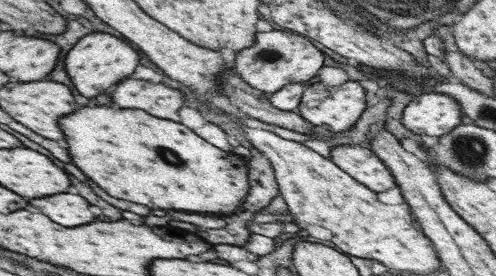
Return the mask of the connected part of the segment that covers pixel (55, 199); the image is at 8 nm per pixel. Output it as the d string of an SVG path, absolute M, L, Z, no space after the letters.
M56 194L32 200L32 206L46 216L52 216L56 224L64 224L68 228L90 224L94 214L90 212L90 204L78 194Z

